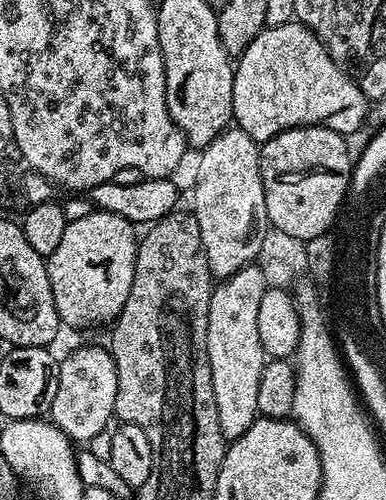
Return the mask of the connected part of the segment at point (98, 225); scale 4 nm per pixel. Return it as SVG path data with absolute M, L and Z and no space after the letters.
M92 209L89 216L81 216L81 220L67 223L61 244L46 259L49 282L55 290L56 308L63 324L71 326L91 326L94 322L114 319L129 296L129 288L133 284L135 271L135 252L137 249L136 227L129 220L117 216L113 212Z

